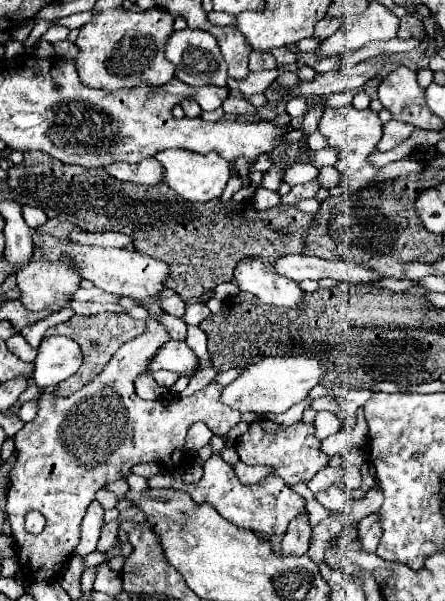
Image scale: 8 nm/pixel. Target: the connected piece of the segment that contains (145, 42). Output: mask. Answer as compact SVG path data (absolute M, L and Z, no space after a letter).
M94 6L93 10L96 13L95 18L81 28L79 38L75 40L75 44L81 50L79 56L75 58L75 66L77 66L79 78L83 80L83 84L87 84L91 88L101 88L101 90L113 92L119 88L139 86L141 82L153 82L155 86L161 86L175 76L173 64L169 64L169 60L165 60L165 52L163 52L165 40L169 38L169 32L173 32L173 16L167 10L153 8L149 12L127 12L121 6L103 10L103 12L99 12Z

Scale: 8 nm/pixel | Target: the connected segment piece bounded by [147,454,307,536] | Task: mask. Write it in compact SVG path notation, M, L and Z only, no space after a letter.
M213 454L209 460L203 462L203 478L197 484L183 484L179 480L177 472L159 472L155 476L151 476L147 482L151 488L175 488L175 490L181 488L181 490L189 492L189 496L197 504L209 502L225 520L233 522L235 526L251 530L251 532L259 532L265 536L283 534L291 520L295 520L307 512L305 498L295 494L279 476L269 476L269 480L265 480L261 484L245 486L237 480L233 468L219 454Z

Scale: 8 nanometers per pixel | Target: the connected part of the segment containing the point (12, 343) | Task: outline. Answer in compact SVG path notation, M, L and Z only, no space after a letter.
M15 334L7 340L7 348L17 356L21 358L23 362L33 362L35 356L37 356L37 350L21 336L21 334Z

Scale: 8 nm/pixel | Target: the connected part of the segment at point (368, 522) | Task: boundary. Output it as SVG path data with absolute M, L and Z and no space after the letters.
M369 514L367 518L363 518L359 524L359 542L363 546L363 550L367 552L375 552L379 538L381 538L381 526L377 524L377 514Z

